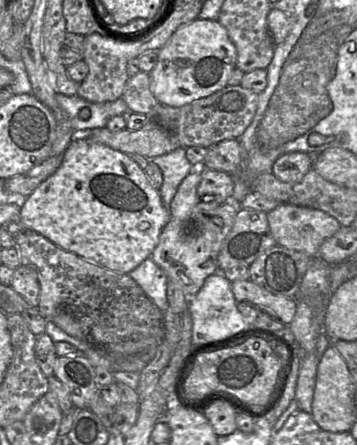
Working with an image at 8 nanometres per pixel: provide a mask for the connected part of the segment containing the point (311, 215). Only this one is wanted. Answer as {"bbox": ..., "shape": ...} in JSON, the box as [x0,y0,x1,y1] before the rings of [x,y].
{"bbox":[267,204,341,257],"shape":[[[280,204],[268,212],[267,221],[276,245],[310,257],[318,257],[321,244],[341,228],[335,218],[321,210],[292,204]]]}

